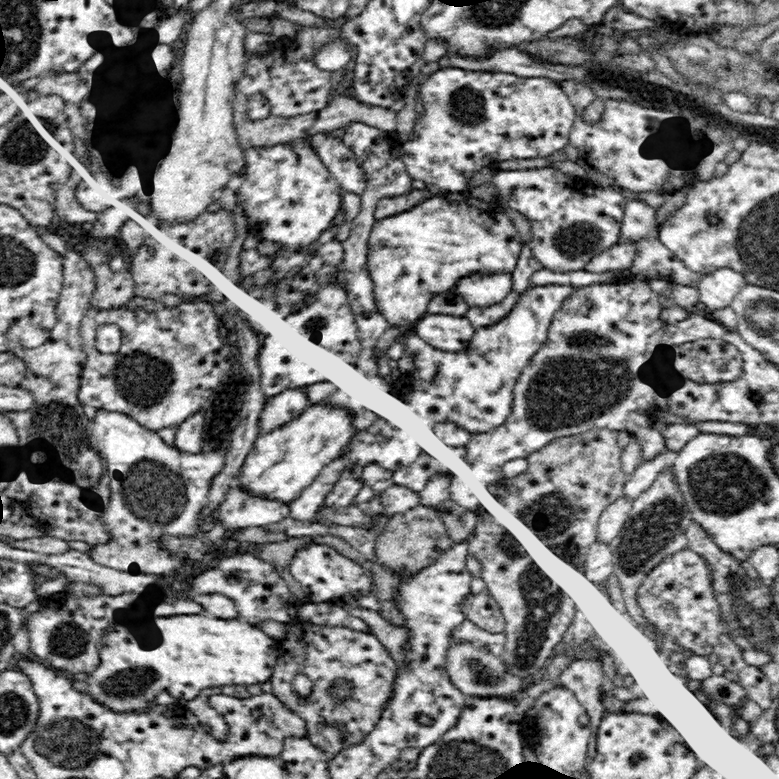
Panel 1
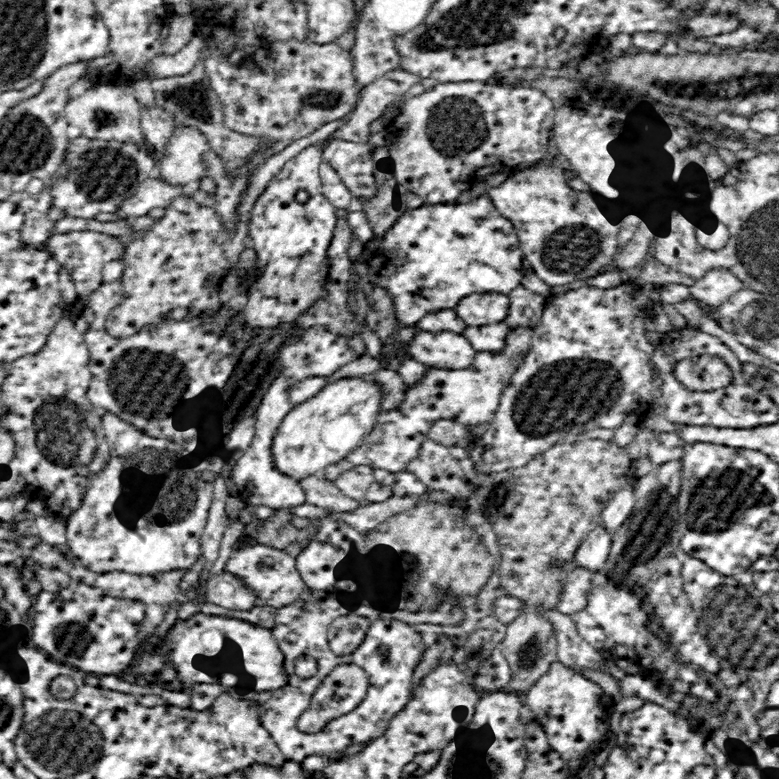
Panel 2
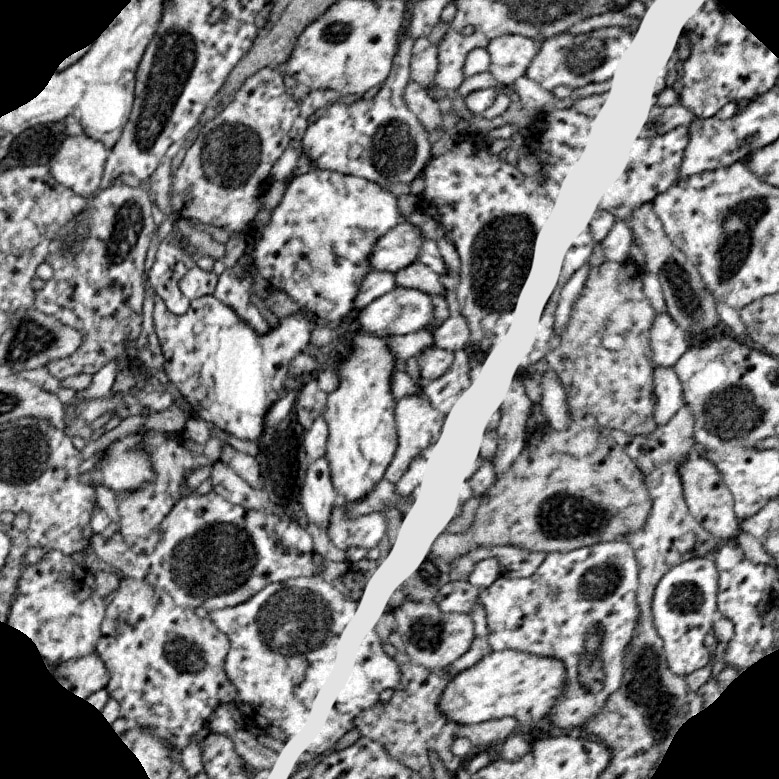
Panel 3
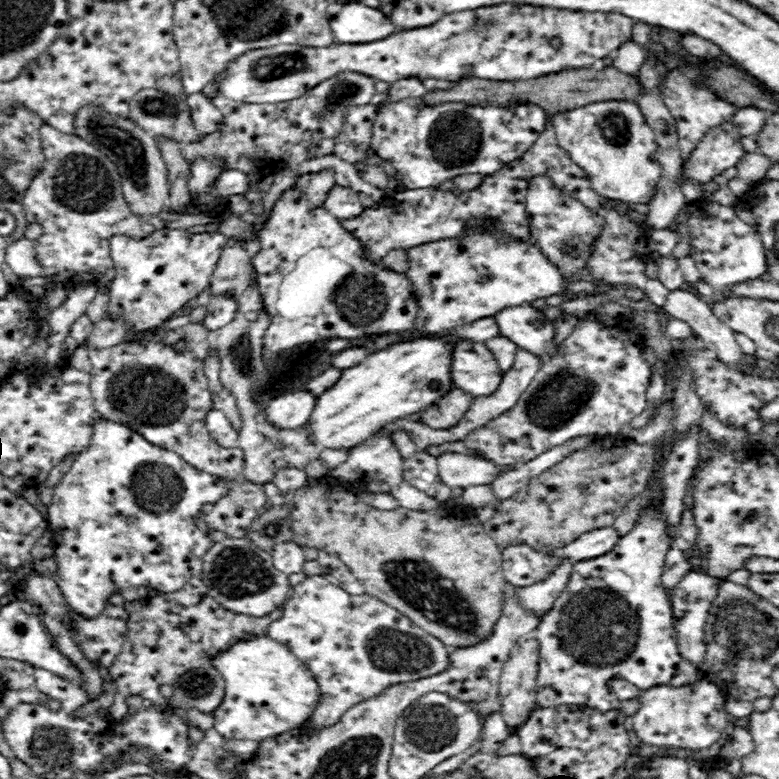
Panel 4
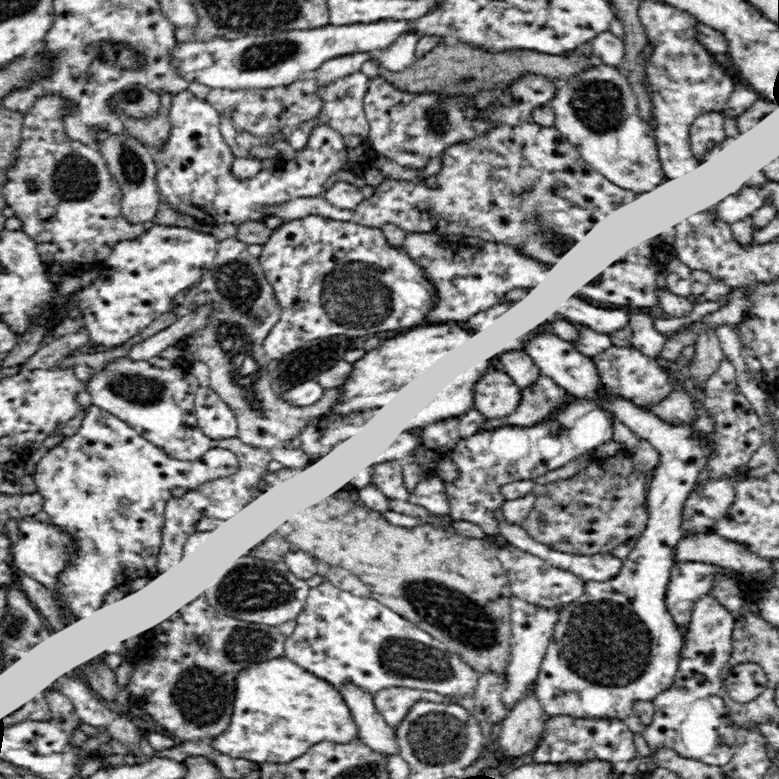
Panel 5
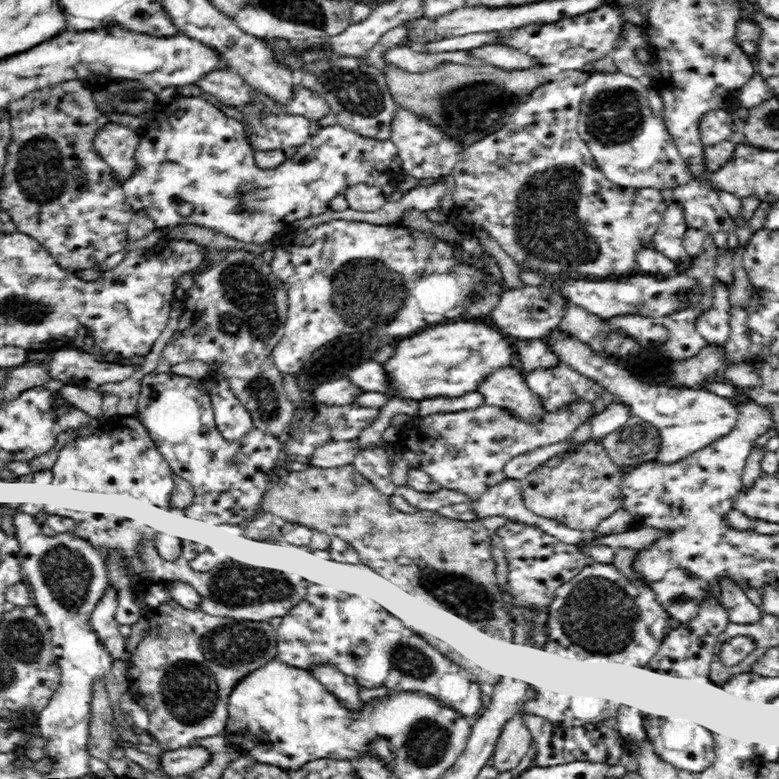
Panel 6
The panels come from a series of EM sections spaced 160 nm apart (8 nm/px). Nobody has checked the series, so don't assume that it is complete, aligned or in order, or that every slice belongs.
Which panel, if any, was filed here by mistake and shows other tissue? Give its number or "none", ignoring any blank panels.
none

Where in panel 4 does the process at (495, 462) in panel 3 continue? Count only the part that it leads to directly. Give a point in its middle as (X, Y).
(457, 470)

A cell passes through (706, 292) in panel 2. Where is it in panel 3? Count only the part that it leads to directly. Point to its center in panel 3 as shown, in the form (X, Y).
(511, 55)

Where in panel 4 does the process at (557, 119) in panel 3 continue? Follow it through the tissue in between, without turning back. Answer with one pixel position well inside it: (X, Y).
(735, 397)

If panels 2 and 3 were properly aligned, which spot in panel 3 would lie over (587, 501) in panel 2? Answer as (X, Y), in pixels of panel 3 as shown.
(626, 333)

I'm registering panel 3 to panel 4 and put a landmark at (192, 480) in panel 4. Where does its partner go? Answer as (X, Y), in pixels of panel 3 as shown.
(312, 591)

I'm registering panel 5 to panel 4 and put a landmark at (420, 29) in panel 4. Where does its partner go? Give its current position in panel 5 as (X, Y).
(403, 4)

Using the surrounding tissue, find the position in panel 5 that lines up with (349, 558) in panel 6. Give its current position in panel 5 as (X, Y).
(355, 581)

